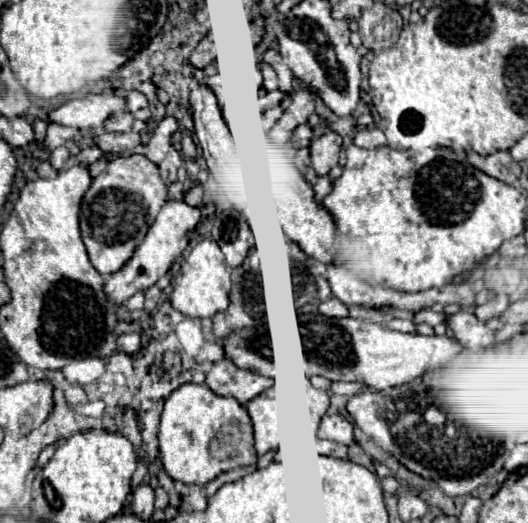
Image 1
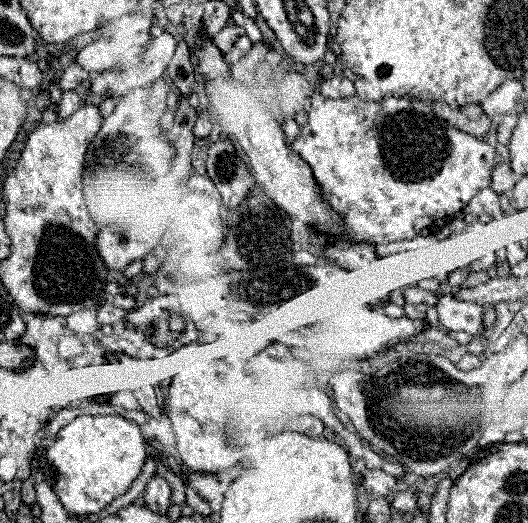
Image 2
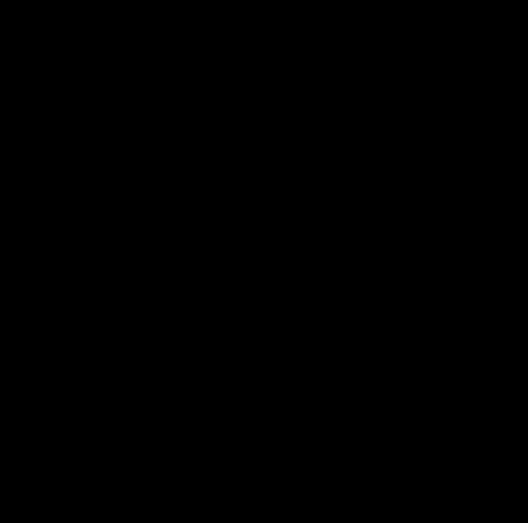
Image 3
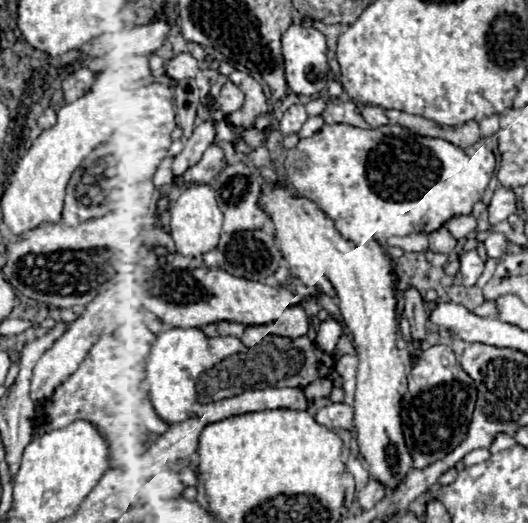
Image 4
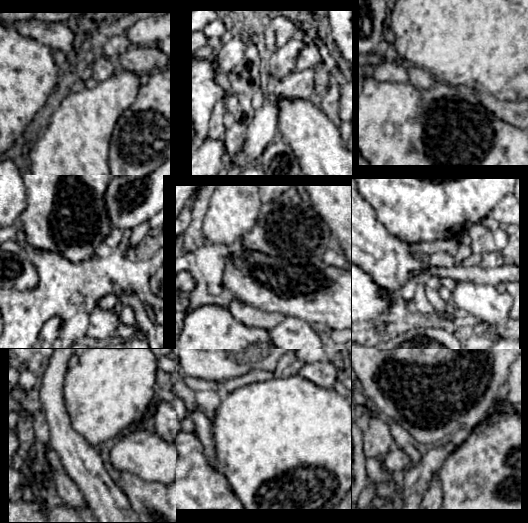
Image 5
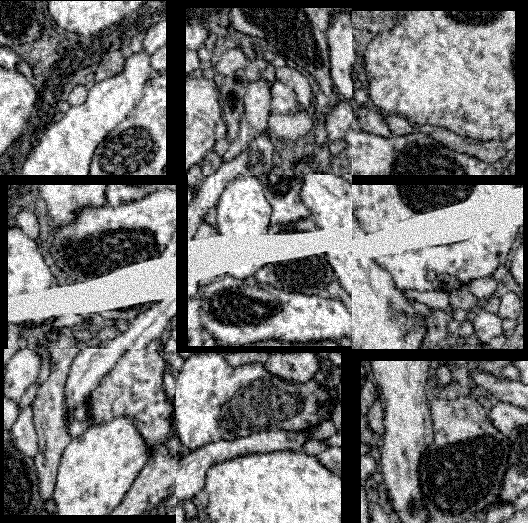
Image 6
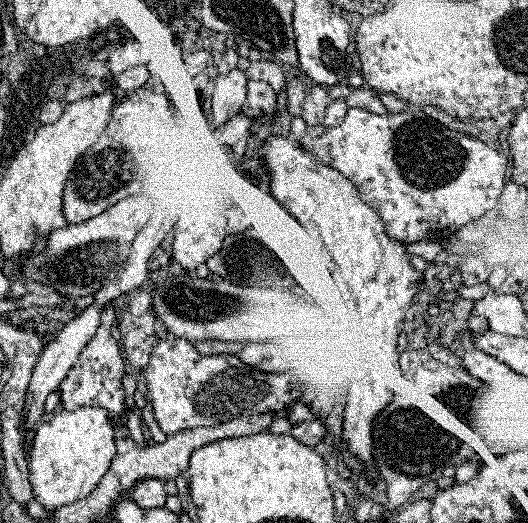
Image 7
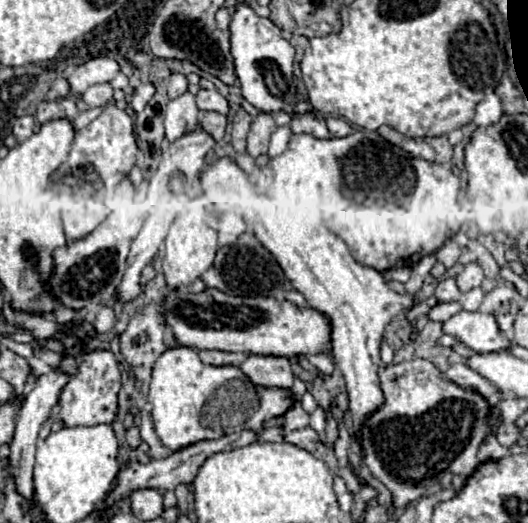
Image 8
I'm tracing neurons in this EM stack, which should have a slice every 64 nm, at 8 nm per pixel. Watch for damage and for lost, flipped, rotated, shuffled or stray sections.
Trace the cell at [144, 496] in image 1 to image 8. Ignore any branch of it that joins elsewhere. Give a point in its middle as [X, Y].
[147, 504]

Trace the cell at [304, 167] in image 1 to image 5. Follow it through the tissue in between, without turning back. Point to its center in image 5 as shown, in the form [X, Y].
[330, 104]

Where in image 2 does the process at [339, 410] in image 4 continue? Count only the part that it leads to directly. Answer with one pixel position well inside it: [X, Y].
[314, 428]

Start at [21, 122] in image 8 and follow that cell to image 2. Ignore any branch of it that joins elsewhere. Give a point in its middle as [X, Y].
[71, 102]

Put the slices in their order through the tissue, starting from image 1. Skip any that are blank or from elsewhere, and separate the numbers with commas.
1, 2, 5, 8, 7, 6, 4

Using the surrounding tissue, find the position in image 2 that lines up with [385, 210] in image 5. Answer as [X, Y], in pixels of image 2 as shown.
[361, 213]

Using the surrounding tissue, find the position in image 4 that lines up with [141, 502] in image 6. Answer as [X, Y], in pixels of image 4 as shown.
[111, 502]

